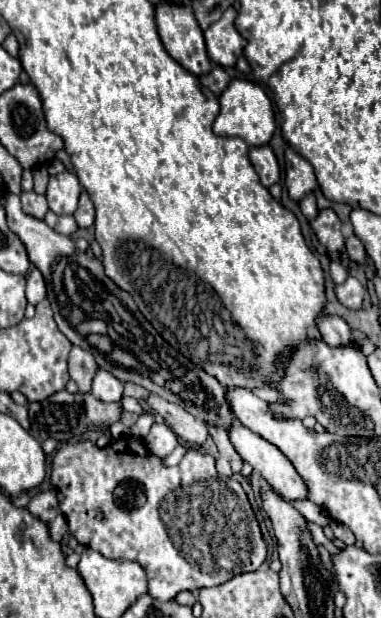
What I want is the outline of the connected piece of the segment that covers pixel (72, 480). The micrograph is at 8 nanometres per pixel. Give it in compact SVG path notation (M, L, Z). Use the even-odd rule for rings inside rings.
M133 435L121 437L107 447L97 447L95 441L67 443L53 451L51 485L65 495L59 507L69 523L69 533L81 545L99 551L107 559L141 563L149 575L149 595L159 601L169 601L181 591L213 587L239 573L255 571L267 557L257 519L241 485L229 483L229 487L225 487L219 483L215 459L211 455L199 455L195 449L187 449L179 465L165 467L161 459L149 453L143 441ZM101 511L103 519L97 519ZM169 525L175 527L169 531Z

